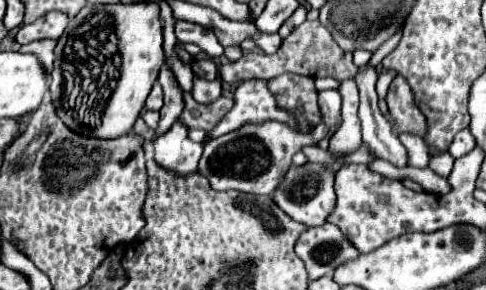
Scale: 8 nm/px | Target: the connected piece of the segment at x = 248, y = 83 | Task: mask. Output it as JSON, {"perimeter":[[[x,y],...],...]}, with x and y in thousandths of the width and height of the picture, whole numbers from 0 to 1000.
{"perimeter":[[[529,269],[500,276],[484,303],[479,345],[484,345],[479,372],[463,393],[463,407],[455,407],[455,421],[447,421],[447,434],[434,455],[426,455],[422,490],[455,462],[479,455],[512,421],[533,428],[547,414],[574,414],[607,448],[607,407],[591,379],[570,372],[566,338],[549,303],[549,276],[529,276]]]}

